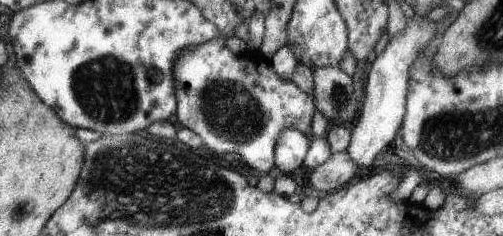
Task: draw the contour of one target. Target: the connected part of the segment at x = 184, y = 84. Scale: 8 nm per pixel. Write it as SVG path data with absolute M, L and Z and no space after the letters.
M220 38L204 41L202 44L188 45L178 52L173 66L173 77L177 91L177 113L174 119L179 120L186 128L201 135L203 142L216 154L241 154L252 168L274 173L273 191L286 197L299 194L298 186L290 176L275 172L276 150L279 135L286 129L296 129L305 135L311 134L311 126L315 111L316 99L313 95L300 90L294 81L280 78L274 71L271 61L264 58L259 50L246 50L234 55Z

